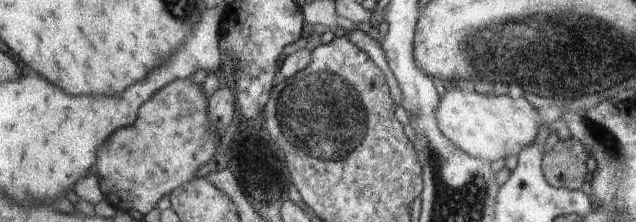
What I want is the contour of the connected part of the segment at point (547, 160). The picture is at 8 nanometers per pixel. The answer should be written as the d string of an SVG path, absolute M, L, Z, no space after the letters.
M560 140L552 151L543 155L544 176L554 188L580 191L588 174L587 156L590 156L588 149L578 140Z

